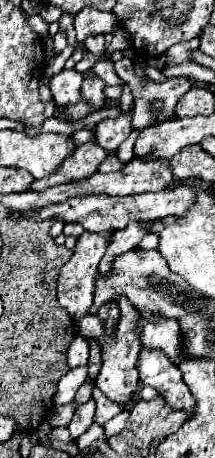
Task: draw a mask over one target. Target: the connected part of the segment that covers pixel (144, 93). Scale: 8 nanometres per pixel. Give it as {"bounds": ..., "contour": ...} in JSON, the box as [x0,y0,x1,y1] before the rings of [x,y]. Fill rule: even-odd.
{"bounds":[114,58,192,130],"contour":[[[130,58],[114,62],[114,70],[130,86],[134,94],[132,126],[140,130],[174,118],[176,102],[192,88],[192,82],[184,76],[170,78],[162,84],[156,84],[152,80],[142,80],[134,74]]]}

